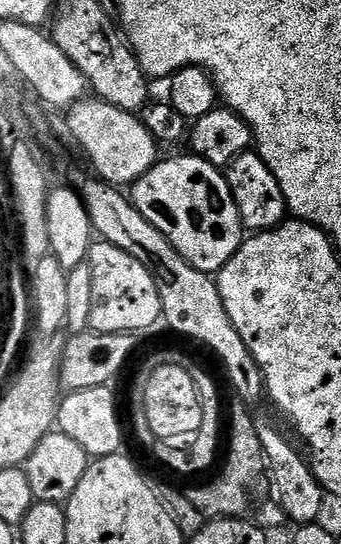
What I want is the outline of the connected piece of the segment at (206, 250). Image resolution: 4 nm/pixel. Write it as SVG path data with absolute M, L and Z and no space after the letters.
M186 153L179 157L158 160L151 170L132 184L129 195L133 206L167 237L176 252L193 268L205 274L215 275L221 271L245 240L241 210L235 203L224 172L195 154Z

